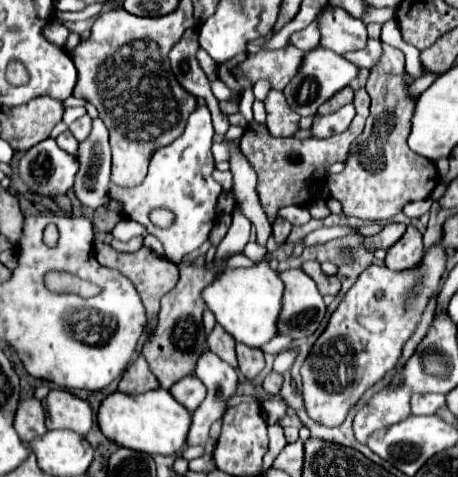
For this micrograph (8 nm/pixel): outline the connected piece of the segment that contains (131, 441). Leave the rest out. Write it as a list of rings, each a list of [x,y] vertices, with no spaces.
[[[154,389],[142,395],[122,395],[120,391],[114,391],[102,401],[98,409],[98,427],[110,441],[150,455],[178,453],[186,443],[190,423],[190,413],[176,399],[172,399],[166,389]]]

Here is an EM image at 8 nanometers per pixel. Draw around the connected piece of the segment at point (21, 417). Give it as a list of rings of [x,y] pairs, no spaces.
[[[34,397],[20,399],[14,415],[14,427],[24,443],[30,443],[34,437],[44,435],[46,429],[46,413],[42,409],[42,403]]]

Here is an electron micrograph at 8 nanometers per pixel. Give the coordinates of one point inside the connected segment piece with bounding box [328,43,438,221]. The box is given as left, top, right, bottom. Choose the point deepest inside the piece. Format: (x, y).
(382, 174)

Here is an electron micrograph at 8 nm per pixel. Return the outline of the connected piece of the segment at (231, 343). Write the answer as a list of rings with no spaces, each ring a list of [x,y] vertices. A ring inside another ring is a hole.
[[[216,325],[214,331],[208,337],[208,347],[212,353],[216,353],[220,359],[224,359],[232,367],[237,368],[237,358],[235,352],[236,341],[220,327]]]

